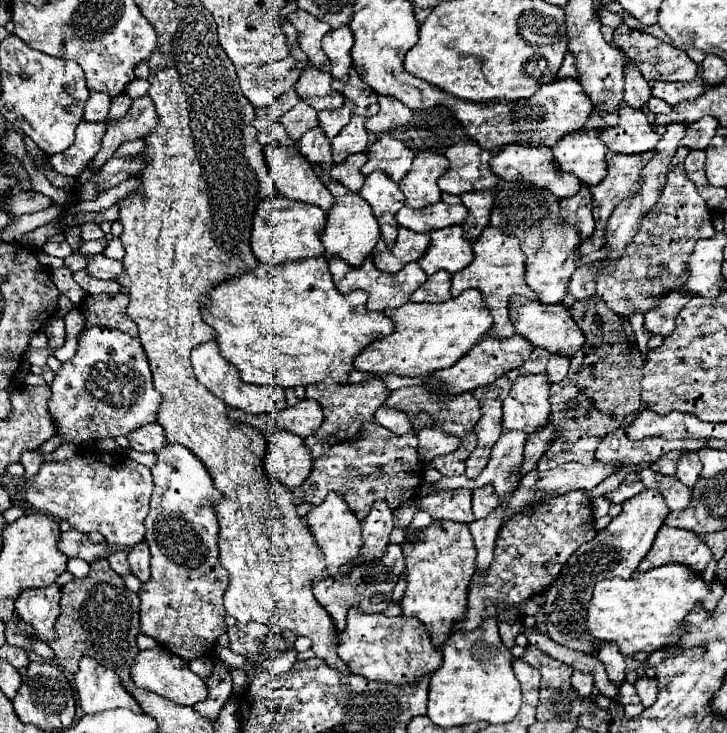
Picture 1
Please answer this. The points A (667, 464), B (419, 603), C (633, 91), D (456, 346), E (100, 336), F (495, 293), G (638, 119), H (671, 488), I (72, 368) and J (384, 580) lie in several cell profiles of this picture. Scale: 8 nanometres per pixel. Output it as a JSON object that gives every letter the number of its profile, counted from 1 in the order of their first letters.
{"A":1,"B":2,"C":3,"D":4,"E":5,"F":6,"G":7,"H":8,"I":5,"J":9}

